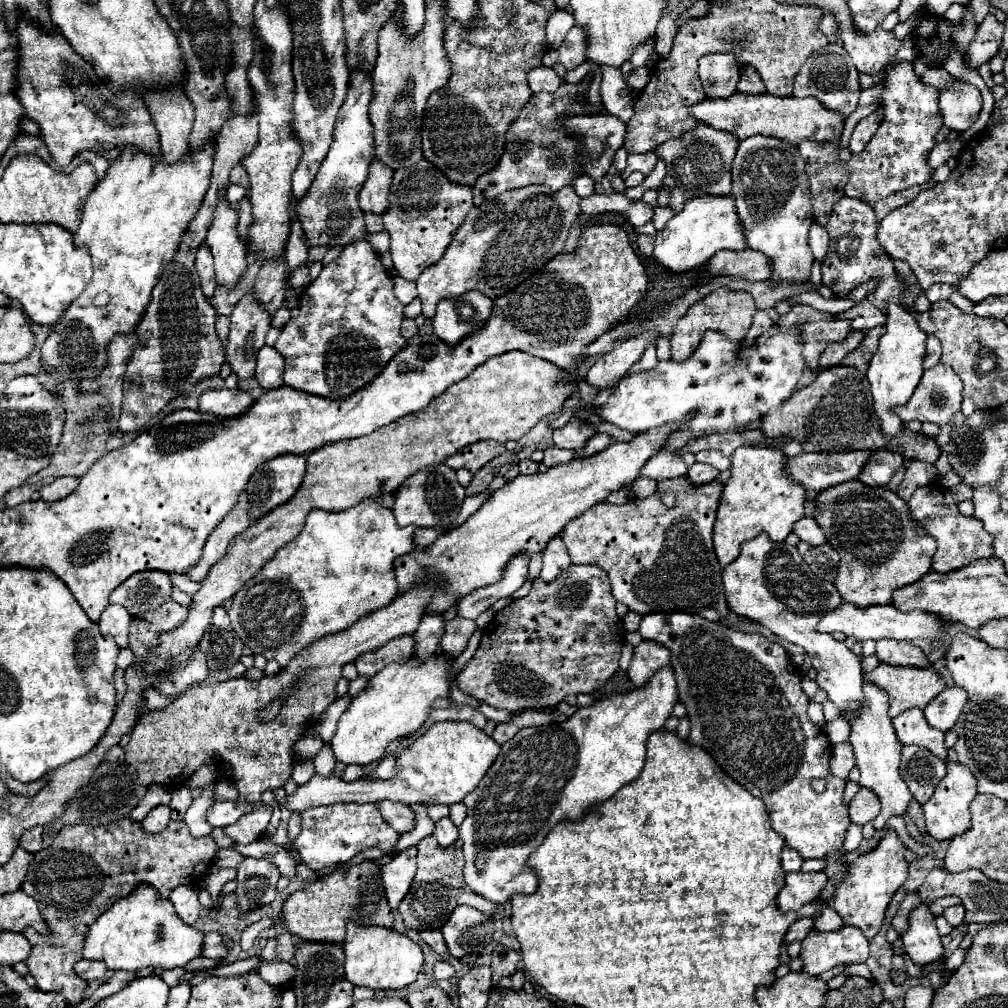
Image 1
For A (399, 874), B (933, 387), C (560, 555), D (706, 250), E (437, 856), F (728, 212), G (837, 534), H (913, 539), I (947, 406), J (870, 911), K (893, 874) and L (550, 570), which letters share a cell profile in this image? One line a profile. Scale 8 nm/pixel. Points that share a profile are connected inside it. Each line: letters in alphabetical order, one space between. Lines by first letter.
A
B I
C L
D F
E
G H
J K

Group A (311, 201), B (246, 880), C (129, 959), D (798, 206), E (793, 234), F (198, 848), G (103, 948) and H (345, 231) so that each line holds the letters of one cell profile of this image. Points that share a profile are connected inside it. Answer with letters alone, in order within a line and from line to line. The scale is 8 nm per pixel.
A H
B
C G
D E
F

